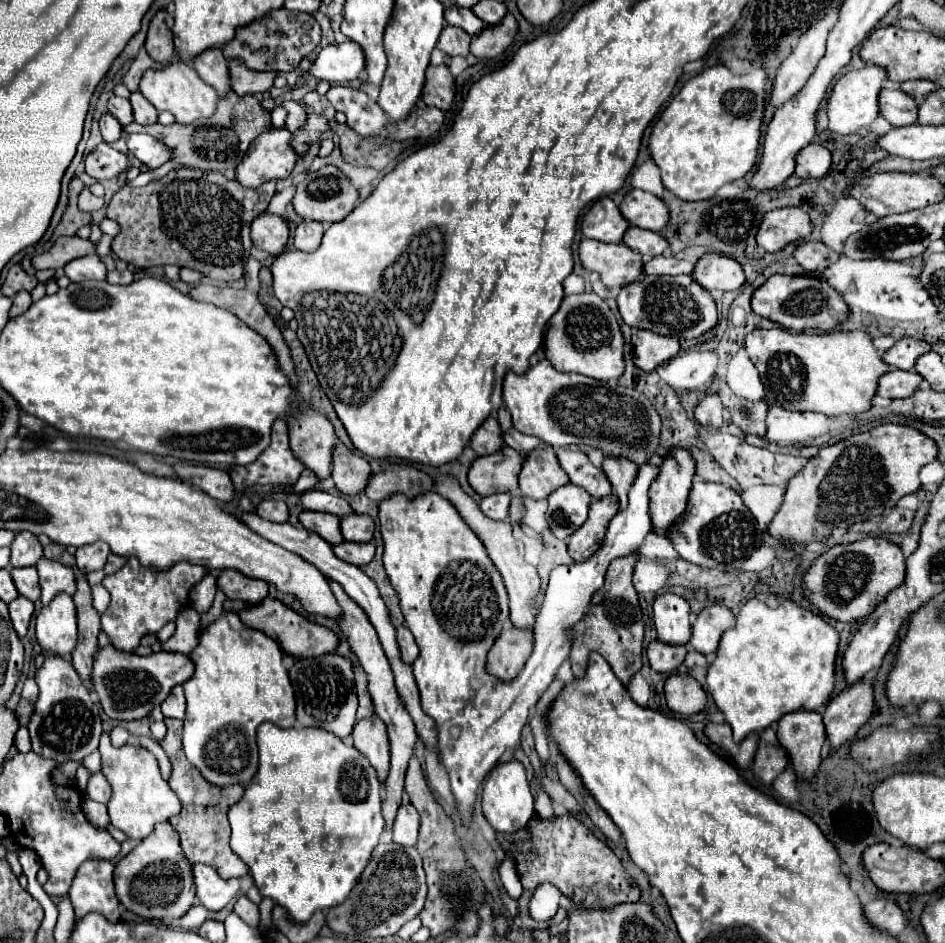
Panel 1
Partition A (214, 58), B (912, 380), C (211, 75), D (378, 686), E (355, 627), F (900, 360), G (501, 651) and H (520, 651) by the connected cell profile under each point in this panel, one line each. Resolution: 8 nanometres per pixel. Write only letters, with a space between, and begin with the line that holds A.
A C
B
D E
F
G H

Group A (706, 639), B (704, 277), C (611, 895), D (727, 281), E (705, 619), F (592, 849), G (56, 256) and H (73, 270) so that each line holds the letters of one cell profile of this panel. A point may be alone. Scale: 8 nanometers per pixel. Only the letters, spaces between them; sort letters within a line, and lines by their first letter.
A E
B D
C F
G
H

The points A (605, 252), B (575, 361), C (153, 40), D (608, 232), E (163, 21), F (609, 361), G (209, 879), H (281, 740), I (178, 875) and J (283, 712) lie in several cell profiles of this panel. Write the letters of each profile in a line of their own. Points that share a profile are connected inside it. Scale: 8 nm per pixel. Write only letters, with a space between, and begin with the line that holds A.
A
B F
C E
D
G
H
I
J

